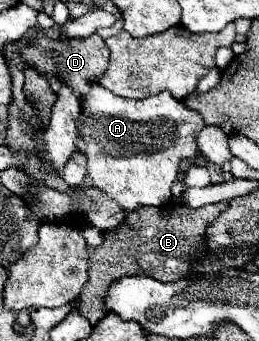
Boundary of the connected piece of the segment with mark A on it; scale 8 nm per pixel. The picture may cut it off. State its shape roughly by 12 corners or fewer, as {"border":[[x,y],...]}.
{"border":[[170,93],[80,99],[90,185],[170,201],[206,123]]}

